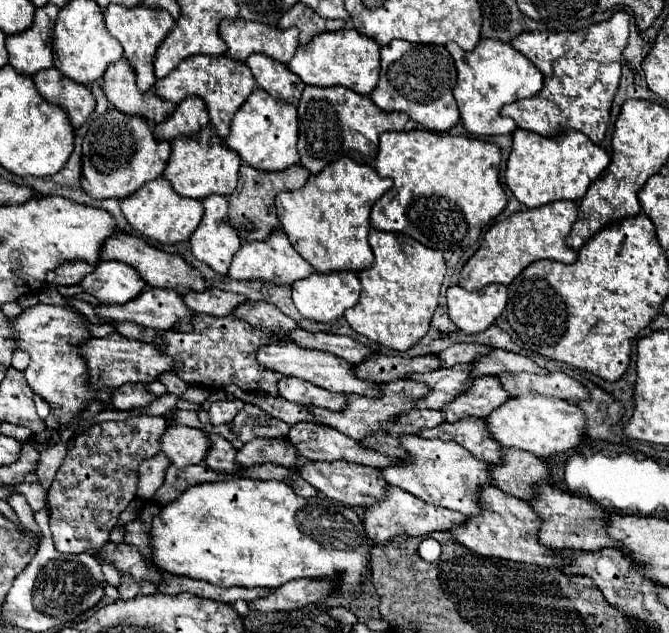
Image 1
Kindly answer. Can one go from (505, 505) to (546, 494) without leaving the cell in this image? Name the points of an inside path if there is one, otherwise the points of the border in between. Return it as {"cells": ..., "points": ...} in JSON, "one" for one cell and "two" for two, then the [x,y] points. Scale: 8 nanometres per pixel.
{"cells":"two","points":[[530,501],[533,510],[536,510],[536,513],[540,514],[542,518],[542,526],[538,531],[539,542],[542,542],[543,546],[555,552]]}

